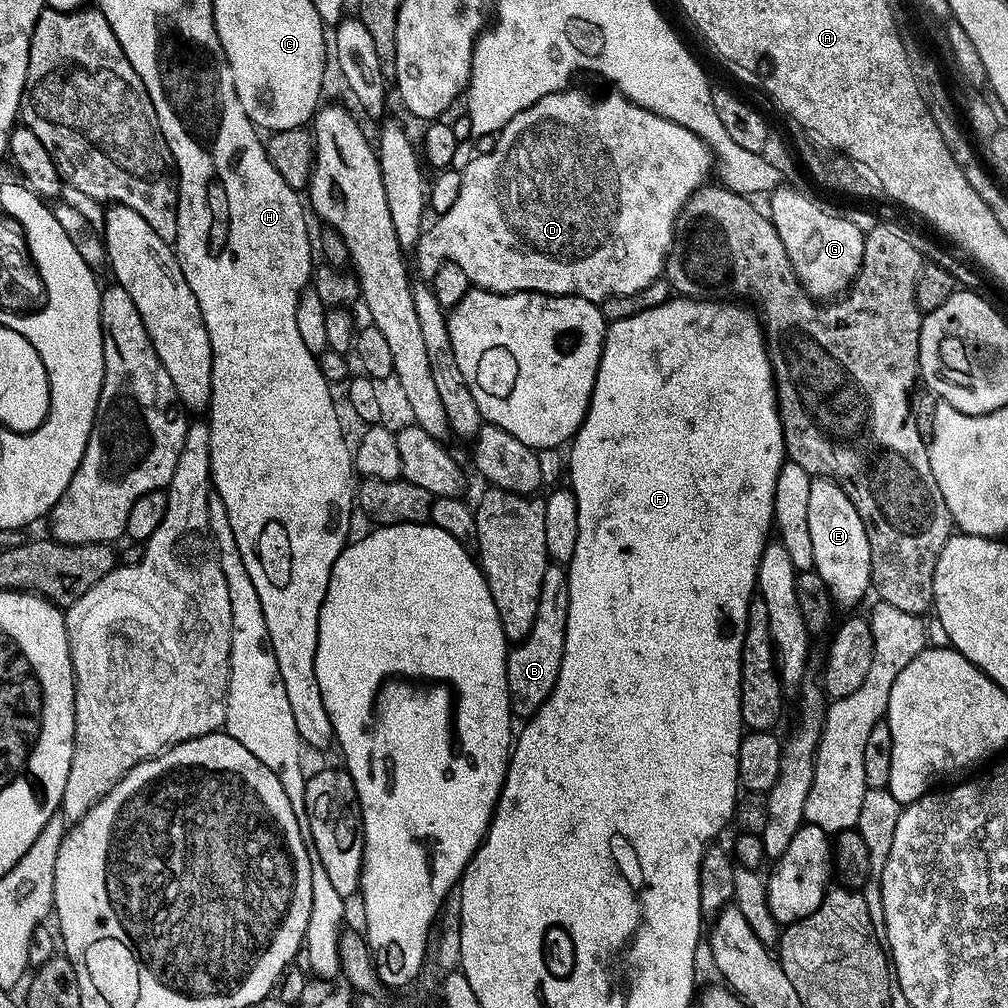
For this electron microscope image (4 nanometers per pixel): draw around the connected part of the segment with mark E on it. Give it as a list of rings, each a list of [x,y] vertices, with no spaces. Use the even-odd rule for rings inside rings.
[[[813,479],[810,486],[810,535],[814,542],[814,569],[828,587],[835,603],[842,609],[852,608],[864,600],[872,588],[872,551],[866,526],[846,498],[842,486],[833,480]]]

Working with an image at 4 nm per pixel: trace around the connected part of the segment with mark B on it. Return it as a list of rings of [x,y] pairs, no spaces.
[[[550,566],[542,583],[541,605],[537,622],[528,640],[508,653],[508,685],[512,695],[512,710],[521,721],[527,722],[540,713],[540,708],[554,694],[562,674],[566,654],[566,630],[570,622],[570,582],[563,567]]]

